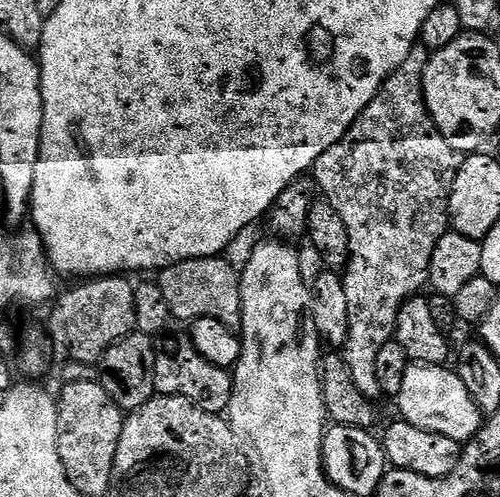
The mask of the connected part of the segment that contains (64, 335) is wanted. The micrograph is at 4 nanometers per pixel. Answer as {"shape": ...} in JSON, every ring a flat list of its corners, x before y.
{"shape":[[111,275,108,277,95,277,93,279,83,280,75,289,70,289,66,294,59,296,57,300,53,302,52,308,54,310,50,313,50,329,48,328,48,336,52,344,54,344,55,350,60,354,63,353,63,358,75,361,76,364,94,365,102,360,102,356,108,351,108,347,112,347,112,343,116,343,120,339,124,339,129,333,135,332,134,324,136,323,136,295,134,294,135,282,126,275]]}

